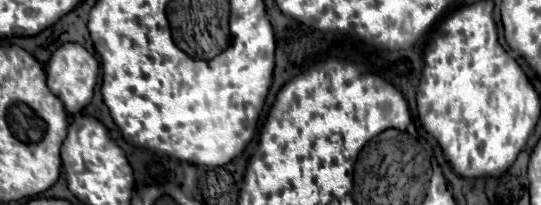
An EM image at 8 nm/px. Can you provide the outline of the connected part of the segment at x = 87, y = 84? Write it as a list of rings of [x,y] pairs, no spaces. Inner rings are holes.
[[[67,42],[67,44],[59,46],[59,48],[51,54],[45,72],[47,72],[47,86],[49,86],[49,90],[51,90],[55,96],[59,96],[59,100],[63,100],[63,106],[67,108],[67,112],[75,114],[75,112],[83,110],[83,108],[91,102],[91,98],[93,98],[93,88],[95,88],[95,84],[97,84],[99,62],[97,62],[97,58],[95,58],[91,52],[87,52],[81,44]]]

